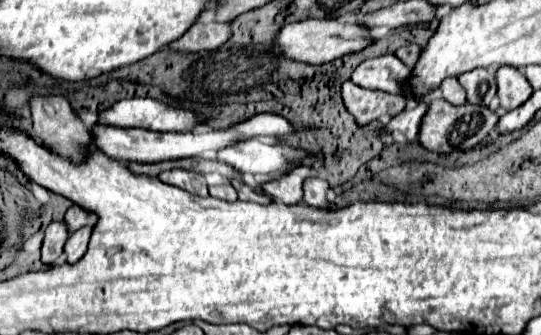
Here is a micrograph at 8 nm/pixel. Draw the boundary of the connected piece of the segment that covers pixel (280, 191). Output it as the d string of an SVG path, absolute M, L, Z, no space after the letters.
M300 166L298 170L290 172L288 176L280 176L280 178L274 178L274 180L262 184L262 188L276 200L288 200L288 196L290 196L290 204L298 202L298 204L304 205L302 182L308 176L318 176L318 170L310 168L310 166Z

